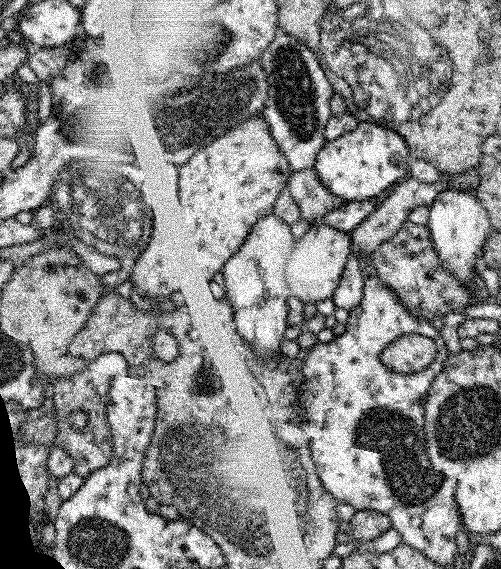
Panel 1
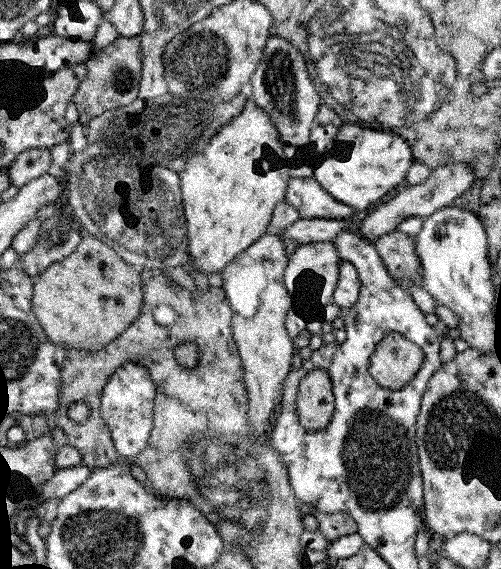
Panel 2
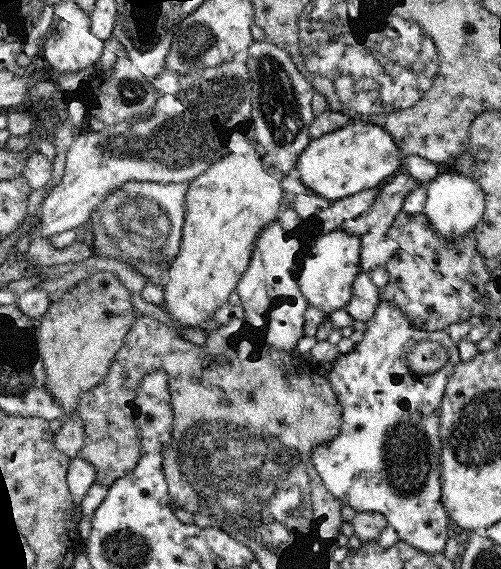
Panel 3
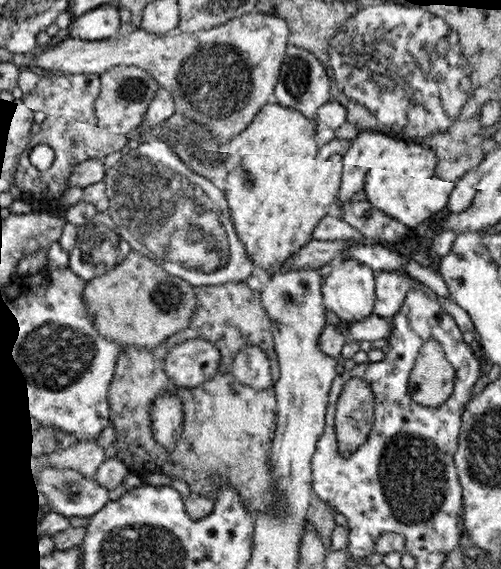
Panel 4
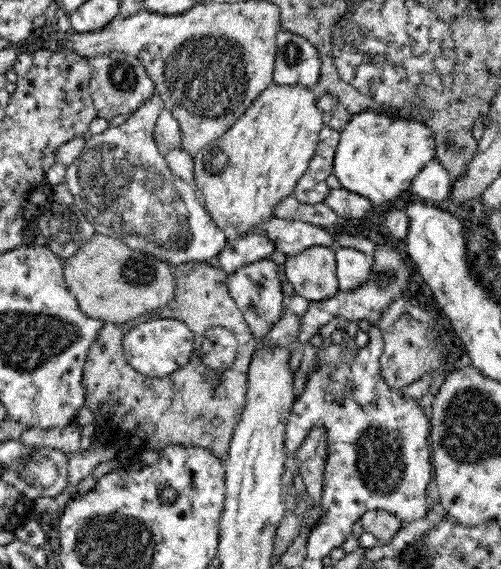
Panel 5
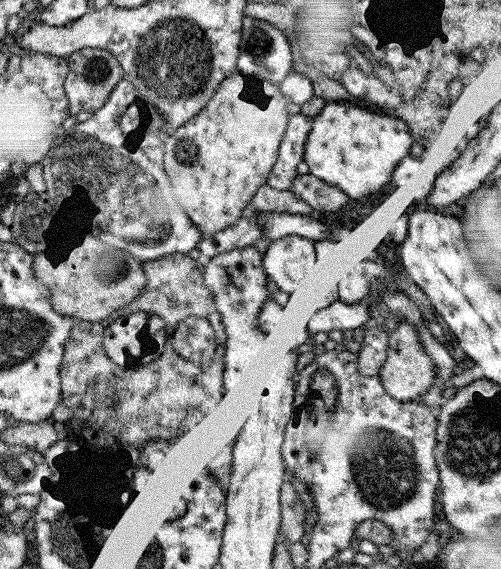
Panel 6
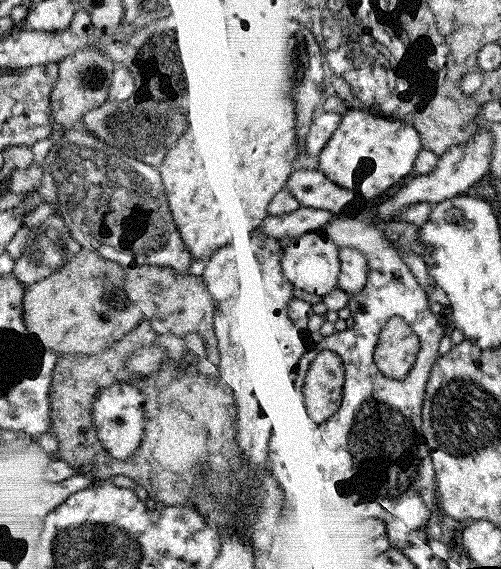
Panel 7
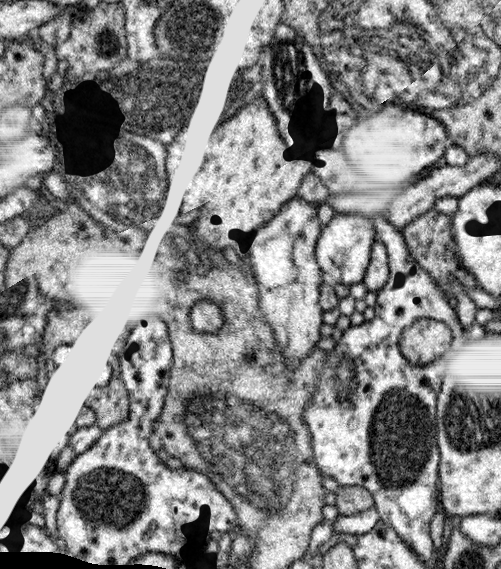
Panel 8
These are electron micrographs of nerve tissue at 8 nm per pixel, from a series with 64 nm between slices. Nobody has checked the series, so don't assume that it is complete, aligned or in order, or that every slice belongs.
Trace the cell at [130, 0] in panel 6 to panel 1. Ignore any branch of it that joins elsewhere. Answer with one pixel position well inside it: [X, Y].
[96, 15]

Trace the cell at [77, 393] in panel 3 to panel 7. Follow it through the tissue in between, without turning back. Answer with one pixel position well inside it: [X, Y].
[81, 309]

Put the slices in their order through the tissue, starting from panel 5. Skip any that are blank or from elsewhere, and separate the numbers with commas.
5, 6, 4, 7, 2, 8, 1, 3

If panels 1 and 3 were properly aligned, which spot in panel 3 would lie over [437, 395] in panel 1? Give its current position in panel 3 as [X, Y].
[450, 399]

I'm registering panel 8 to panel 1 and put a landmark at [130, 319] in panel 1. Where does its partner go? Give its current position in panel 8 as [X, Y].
[172, 282]

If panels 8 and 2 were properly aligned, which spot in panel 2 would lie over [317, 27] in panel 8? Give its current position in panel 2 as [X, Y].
[308, 40]

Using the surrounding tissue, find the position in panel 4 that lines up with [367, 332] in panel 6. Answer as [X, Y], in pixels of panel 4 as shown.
[398, 341]

